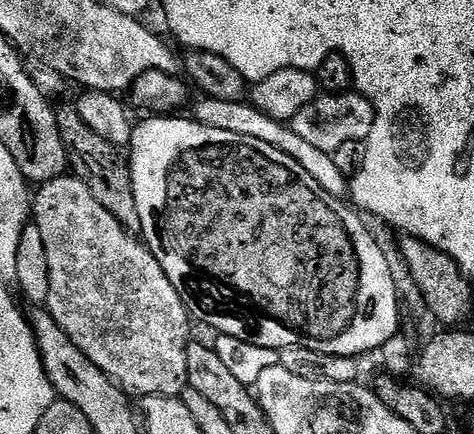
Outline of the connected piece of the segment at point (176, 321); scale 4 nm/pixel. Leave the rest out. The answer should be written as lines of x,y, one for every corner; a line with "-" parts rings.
62,174
37,191
40,192
34,195
34,226
42,229
46,259
50,261
50,297
46,310
74,345
125,391
137,391
140,397
179,396
188,386
188,334
194,323
178,289
174,289
154,253
108,212
75,174

